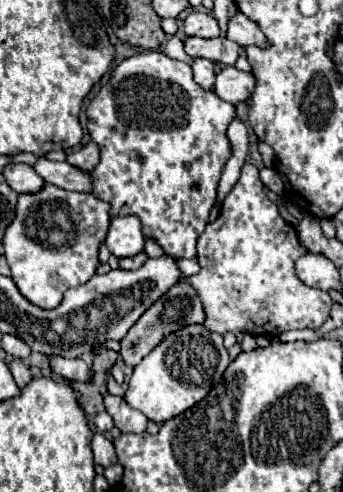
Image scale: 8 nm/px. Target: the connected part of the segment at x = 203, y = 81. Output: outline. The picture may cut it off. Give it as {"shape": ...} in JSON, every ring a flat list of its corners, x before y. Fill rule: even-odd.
{"shape":[[194,58,192,70,194,70,196,84,206,92,214,92,214,80,216,80,214,64,210,60,204,60,204,58]]}

